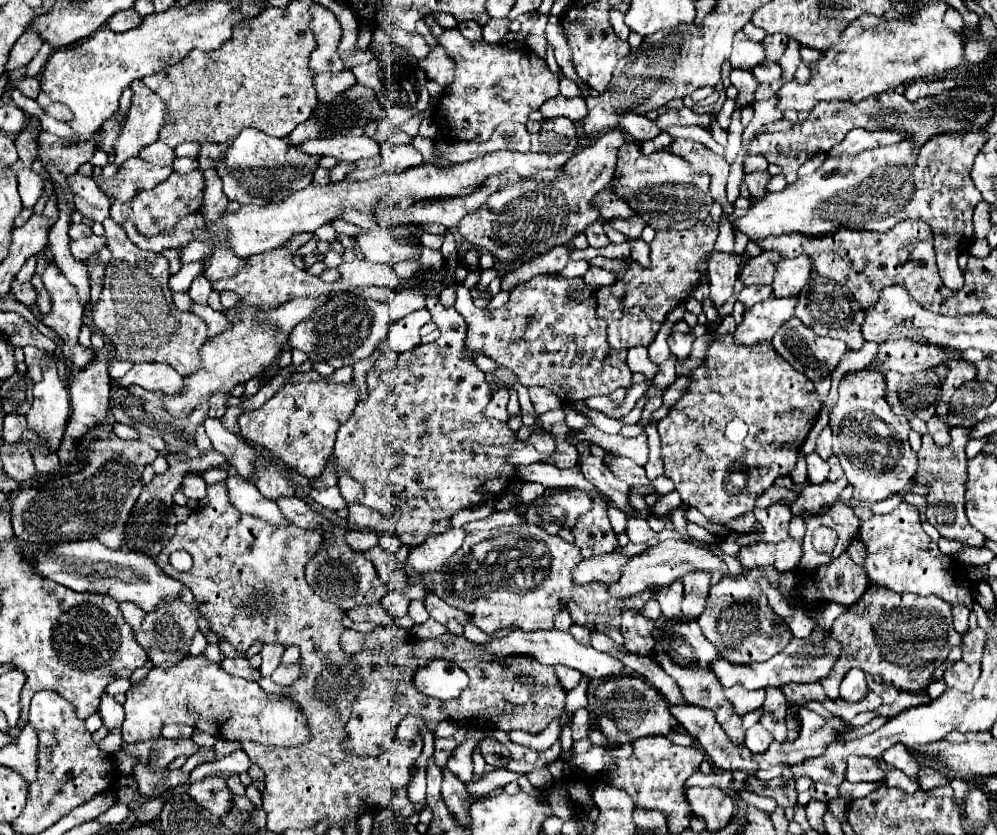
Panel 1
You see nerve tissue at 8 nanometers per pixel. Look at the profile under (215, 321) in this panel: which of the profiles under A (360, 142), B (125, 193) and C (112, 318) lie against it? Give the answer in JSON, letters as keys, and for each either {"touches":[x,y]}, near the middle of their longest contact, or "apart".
{"A":"apart","B":"apart","C":{"touches":[204,321]}}

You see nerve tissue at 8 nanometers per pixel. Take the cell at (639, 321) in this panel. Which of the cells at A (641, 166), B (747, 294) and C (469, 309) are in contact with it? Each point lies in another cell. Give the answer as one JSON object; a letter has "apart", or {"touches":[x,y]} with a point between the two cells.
{"A":{"touches":[690,226]},"B":"apart","C":{"touches":[607,325]}}

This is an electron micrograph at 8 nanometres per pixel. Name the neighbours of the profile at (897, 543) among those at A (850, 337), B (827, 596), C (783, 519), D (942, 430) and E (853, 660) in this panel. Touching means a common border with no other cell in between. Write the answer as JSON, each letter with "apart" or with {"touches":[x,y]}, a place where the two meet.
{"A":"apart","B":{"touches":[866,573]},"C":"apart","D":"apart","E":{"touches":[911,592]}}

